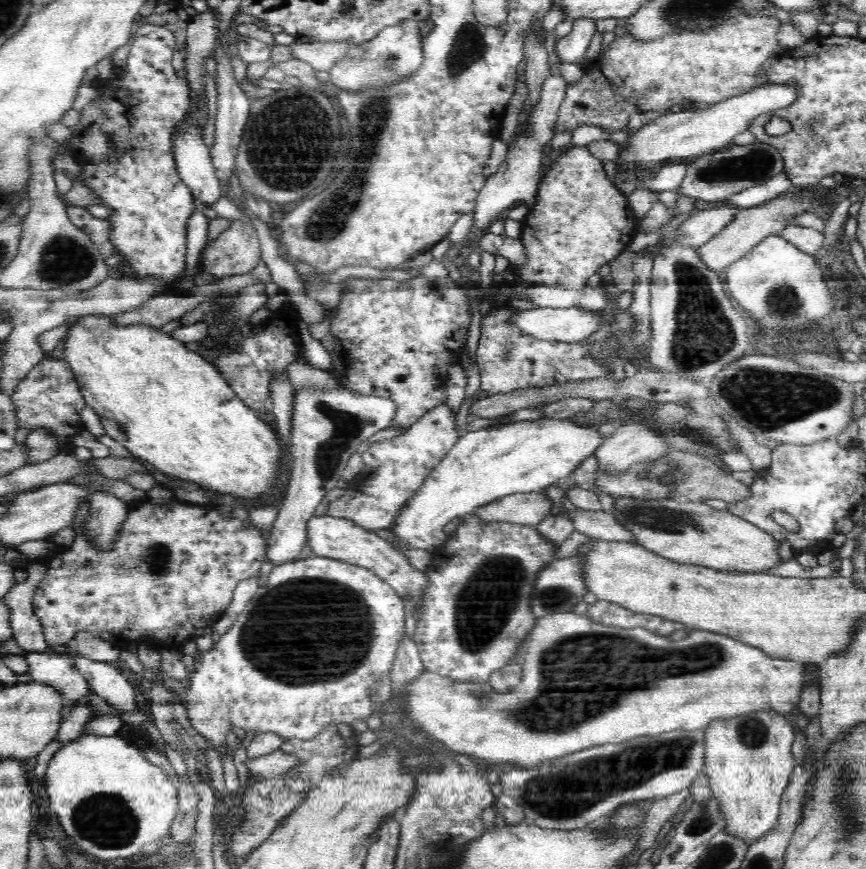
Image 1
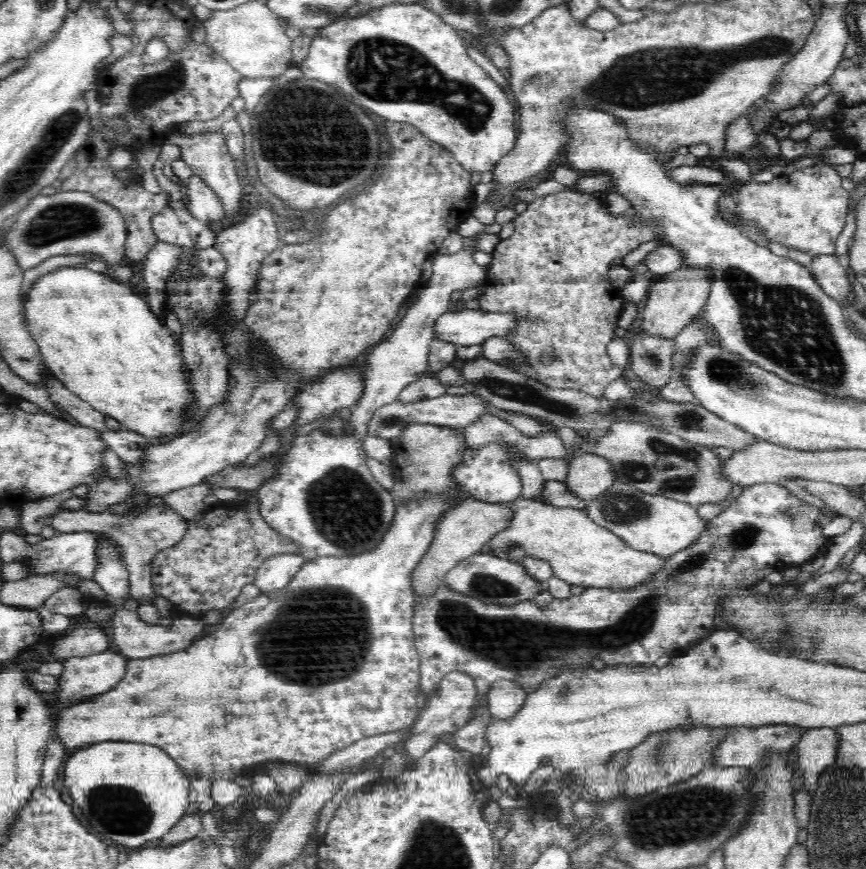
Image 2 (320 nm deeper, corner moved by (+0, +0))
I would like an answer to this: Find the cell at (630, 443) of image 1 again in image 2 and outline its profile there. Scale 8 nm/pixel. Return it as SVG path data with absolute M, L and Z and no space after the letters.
M578 454L572 458L563 483L577 498L589 502L617 481L610 463L597 454Z

